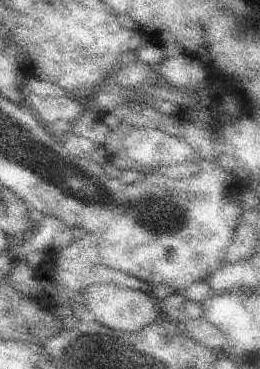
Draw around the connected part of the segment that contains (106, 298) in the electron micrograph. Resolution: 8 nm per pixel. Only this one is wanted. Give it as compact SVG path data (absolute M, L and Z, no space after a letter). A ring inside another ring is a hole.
M95 284L83 293L89 311L96 320L112 330L135 333L155 323L163 314L159 304L151 296L139 290L110 284Z

